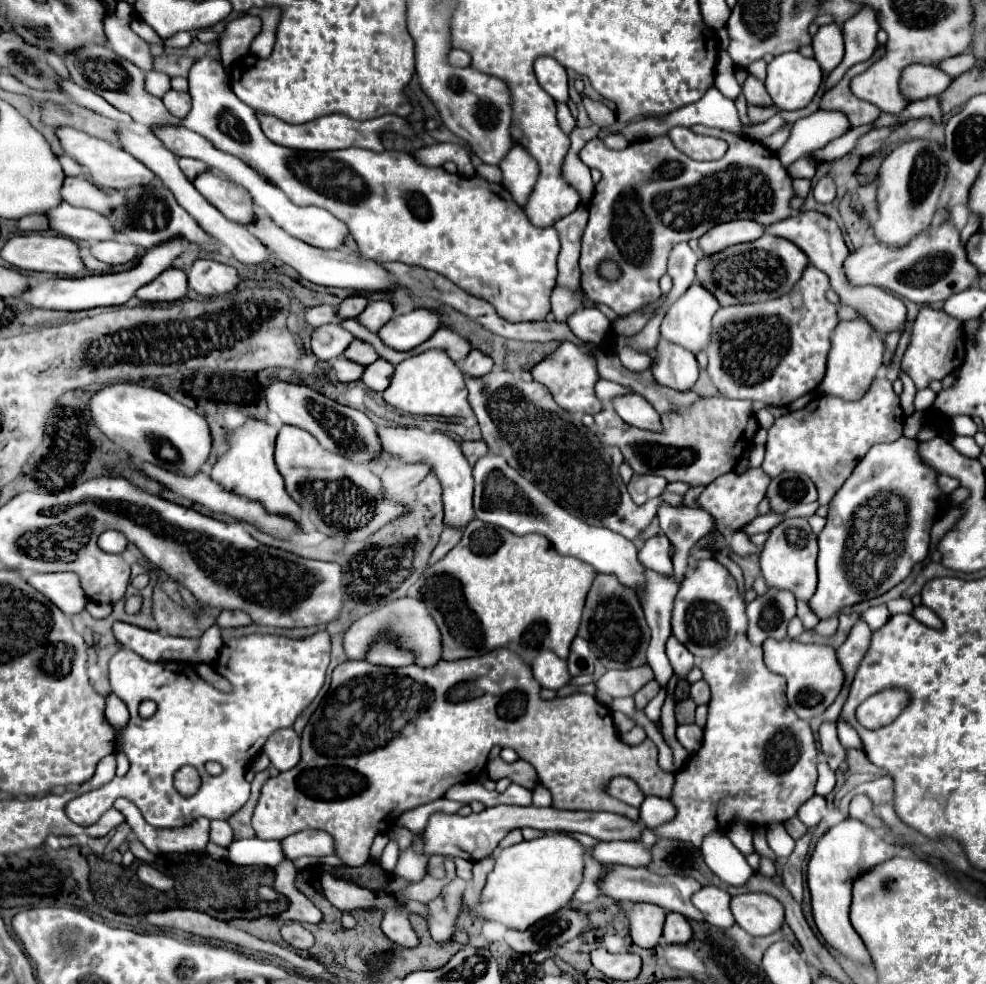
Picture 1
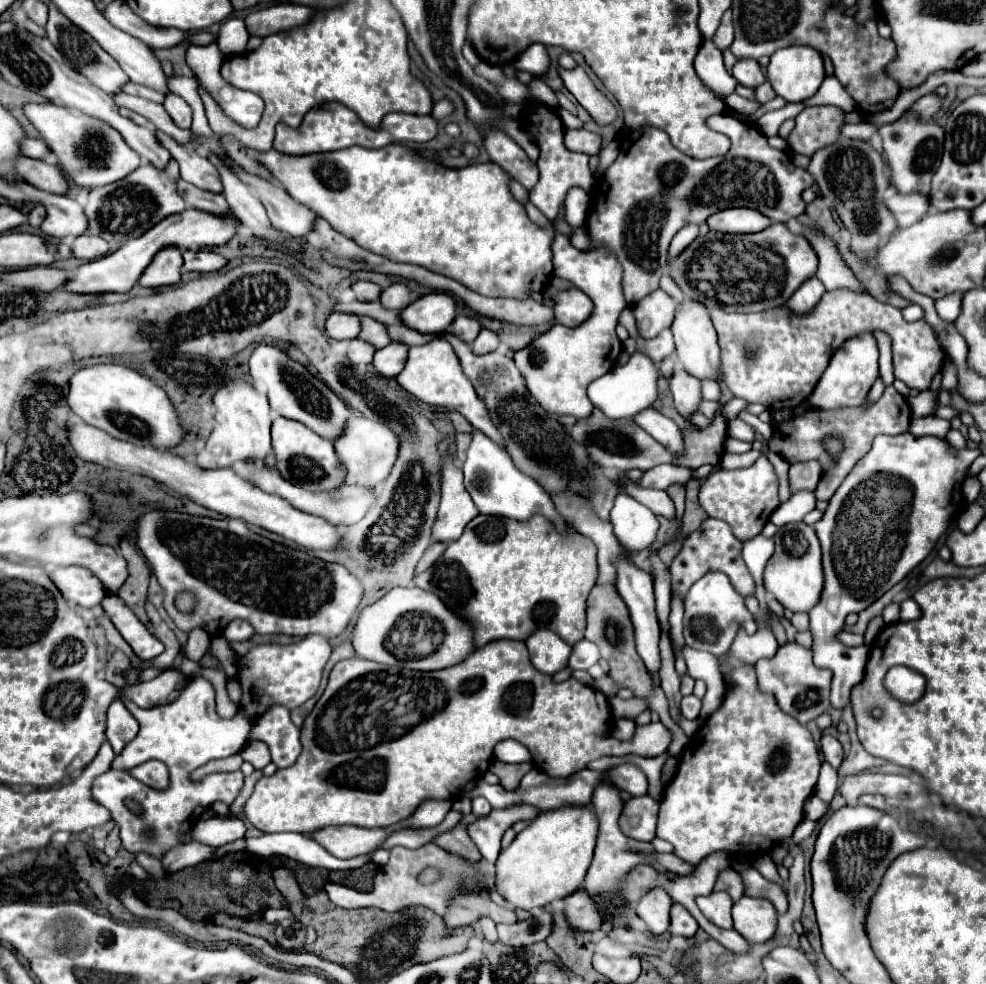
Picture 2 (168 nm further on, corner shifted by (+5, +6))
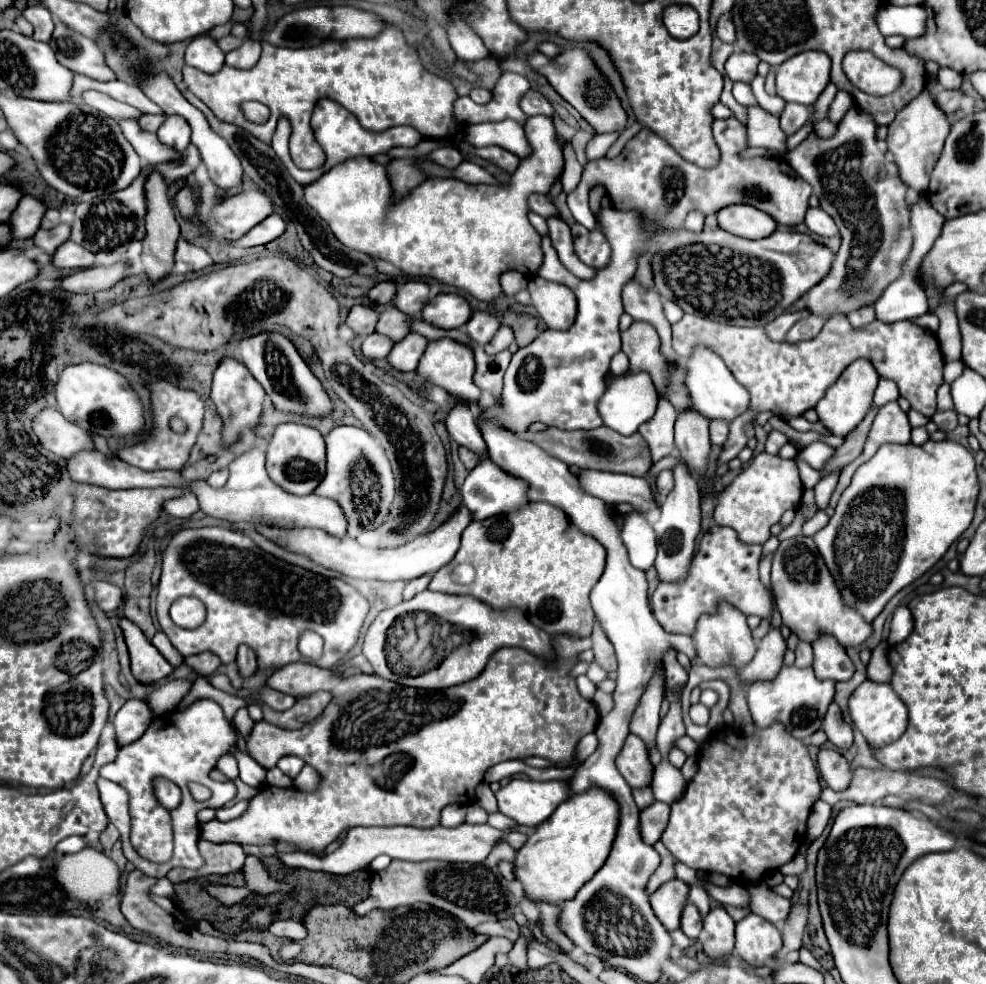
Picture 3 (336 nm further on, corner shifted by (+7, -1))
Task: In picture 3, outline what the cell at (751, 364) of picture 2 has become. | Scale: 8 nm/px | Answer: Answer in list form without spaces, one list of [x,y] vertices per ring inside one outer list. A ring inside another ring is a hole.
[[[685,314],[673,324],[673,350],[681,358],[691,356],[691,348],[705,346],[727,364],[733,376],[751,392],[751,408],[757,412],[773,410],[779,414],[801,416],[817,406],[827,388],[835,384],[841,372],[857,358],[873,362],[881,378],[893,380],[911,408],[931,418],[937,410],[937,388],[943,384],[943,354],[937,336],[913,322],[883,324],[879,320],[855,330],[845,316],[835,314],[823,330],[809,342],[771,342],[761,326],[745,328],[725,322],[705,320]]]

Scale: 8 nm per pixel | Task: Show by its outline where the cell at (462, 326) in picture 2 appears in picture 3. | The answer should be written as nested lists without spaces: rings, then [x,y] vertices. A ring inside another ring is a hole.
[[[473,312],[473,316],[471,316],[471,320],[465,324],[465,332],[467,332],[467,336],[473,340],[473,342],[477,342],[477,344],[481,344],[481,346],[485,346],[493,336],[495,336],[495,332],[499,330],[499,320],[497,320],[497,316],[495,314],[491,314],[491,312]]]

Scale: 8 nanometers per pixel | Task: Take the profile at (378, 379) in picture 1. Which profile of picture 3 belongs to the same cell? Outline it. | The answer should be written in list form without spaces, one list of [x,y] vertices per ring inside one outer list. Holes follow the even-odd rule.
[[[411,332],[409,336],[405,336],[401,342],[395,344],[393,352],[387,356],[389,364],[395,368],[395,370],[401,370],[401,372],[411,372],[417,368],[425,348],[427,348],[429,340],[425,340],[425,336],[421,334],[415,334]]]

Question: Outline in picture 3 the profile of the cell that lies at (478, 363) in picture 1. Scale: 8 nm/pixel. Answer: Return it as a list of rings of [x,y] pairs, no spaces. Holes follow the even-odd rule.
[[[501,326],[499,332],[495,334],[495,338],[485,346],[485,352],[489,352],[489,354],[499,354],[499,352],[507,350],[513,340],[515,340],[513,330],[511,330],[509,326]]]

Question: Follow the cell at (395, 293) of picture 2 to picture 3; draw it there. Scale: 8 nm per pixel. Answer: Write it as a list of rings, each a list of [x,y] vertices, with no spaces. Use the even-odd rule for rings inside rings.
[[[409,280],[405,284],[399,284],[397,296],[393,298],[393,304],[411,316],[421,314],[423,306],[429,302],[429,284],[421,280]]]

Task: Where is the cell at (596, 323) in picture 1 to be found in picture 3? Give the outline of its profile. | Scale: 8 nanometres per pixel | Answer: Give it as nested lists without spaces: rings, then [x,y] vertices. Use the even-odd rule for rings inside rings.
[[[533,276],[529,280],[529,294],[547,328],[567,330],[575,322],[577,300],[575,294],[563,284]]]

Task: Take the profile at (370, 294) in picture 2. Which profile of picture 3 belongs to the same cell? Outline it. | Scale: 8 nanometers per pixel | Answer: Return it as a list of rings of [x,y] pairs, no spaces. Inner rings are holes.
[[[387,280],[387,282],[379,282],[377,286],[373,286],[367,296],[369,296],[369,300],[373,304],[389,304],[393,300],[395,292],[397,292],[395,282],[393,280]]]

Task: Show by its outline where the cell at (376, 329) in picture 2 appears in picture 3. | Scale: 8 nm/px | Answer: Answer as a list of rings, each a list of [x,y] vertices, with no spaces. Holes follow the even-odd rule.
[[[393,306],[381,314],[381,318],[377,322],[377,332],[389,336],[393,342],[399,342],[411,332],[411,322],[413,322],[411,316],[405,316],[399,308]]]

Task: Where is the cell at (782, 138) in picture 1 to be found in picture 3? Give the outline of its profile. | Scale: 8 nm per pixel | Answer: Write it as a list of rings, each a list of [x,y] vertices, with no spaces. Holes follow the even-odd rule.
[[[789,102],[781,114],[781,130],[791,136],[795,134],[807,120],[811,118],[811,108],[803,104],[793,104]]]

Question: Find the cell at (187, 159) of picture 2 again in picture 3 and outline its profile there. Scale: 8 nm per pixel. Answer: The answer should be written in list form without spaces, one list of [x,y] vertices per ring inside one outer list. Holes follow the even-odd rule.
[[[133,118],[119,120],[119,126],[121,126],[125,138],[135,148],[135,152],[141,156],[143,164],[155,166],[155,164],[163,164],[163,162],[169,162],[169,160],[175,162],[181,156],[173,148],[161,144],[159,138],[153,132],[147,132],[141,126],[137,126],[137,120],[133,120]]]

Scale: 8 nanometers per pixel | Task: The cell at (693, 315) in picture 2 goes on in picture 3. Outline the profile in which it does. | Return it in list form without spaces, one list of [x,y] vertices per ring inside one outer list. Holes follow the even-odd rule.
[[[695,348],[693,356],[689,360],[685,360],[687,366],[687,390],[691,394],[693,400],[693,408],[697,412],[701,412],[707,420],[725,420],[731,422],[735,420],[739,414],[743,414],[749,408],[749,392],[745,386],[741,386],[729,372],[729,368],[725,366],[725,362],[713,354],[707,348]]]

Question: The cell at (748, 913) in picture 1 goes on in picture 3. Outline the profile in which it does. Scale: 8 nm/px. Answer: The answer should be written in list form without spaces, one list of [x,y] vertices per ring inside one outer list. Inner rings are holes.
[[[747,914],[735,928],[735,952],[749,966],[765,966],[781,950],[781,932],[757,914]]]

